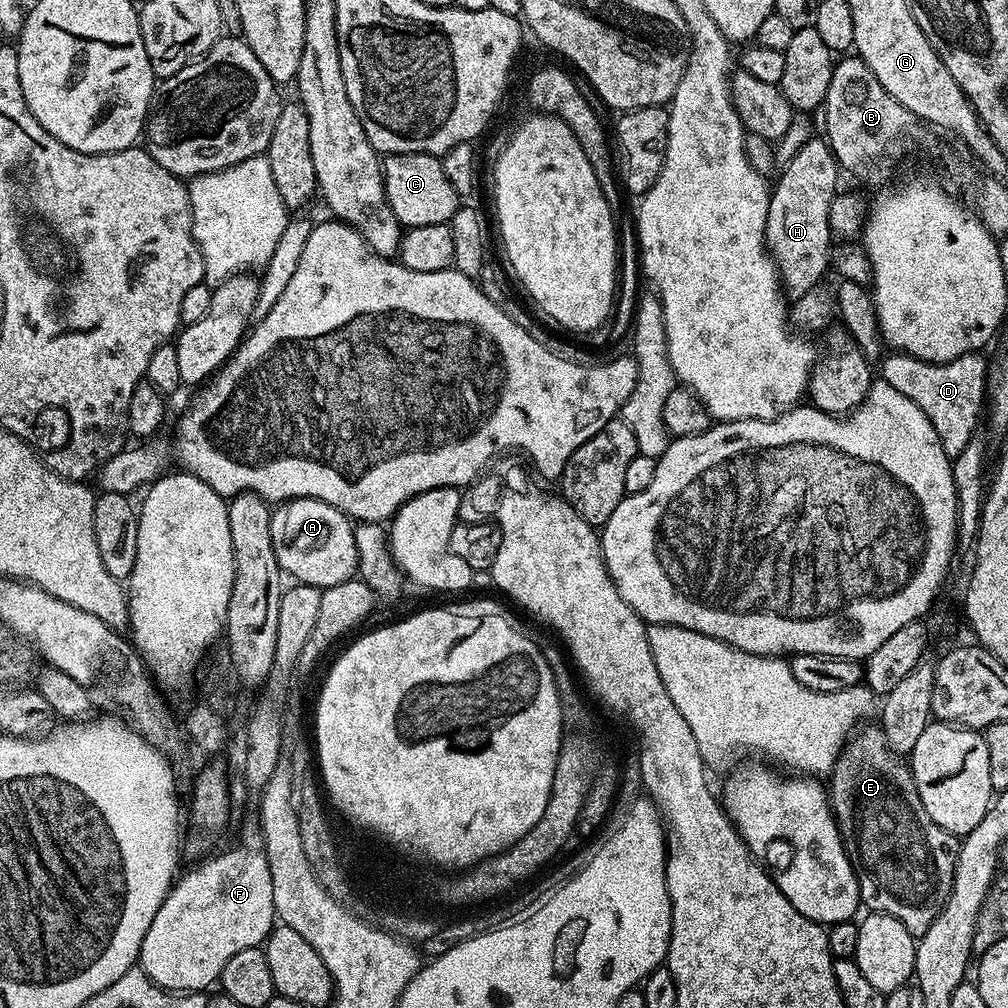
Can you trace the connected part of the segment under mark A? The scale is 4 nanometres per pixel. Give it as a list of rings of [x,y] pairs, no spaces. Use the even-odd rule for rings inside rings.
[[[294,499],[279,503],[272,511],[270,532],[281,571],[287,575],[289,573],[297,583],[323,590],[357,575],[358,554],[353,523],[344,512],[329,503],[318,499]]]

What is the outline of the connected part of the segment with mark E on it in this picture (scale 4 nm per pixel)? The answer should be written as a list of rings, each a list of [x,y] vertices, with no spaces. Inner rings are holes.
[[[865,723],[845,740],[831,772],[827,773],[826,791],[832,817],[836,820],[852,869],[856,872],[861,905],[872,912],[898,918],[911,936],[919,938],[943,910],[951,894],[958,840],[934,823],[930,814],[926,814],[918,798],[912,769],[900,760],[903,759],[886,742],[884,731],[875,723]]]

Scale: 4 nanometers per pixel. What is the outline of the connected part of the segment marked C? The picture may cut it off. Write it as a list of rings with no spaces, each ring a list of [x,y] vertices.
[[[393,152],[383,157],[382,163],[384,196],[390,210],[394,210],[396,221],[405,229],[449,223],[456,209],[461,207],[460,195],[450,186],[441,157],[421,152]]]

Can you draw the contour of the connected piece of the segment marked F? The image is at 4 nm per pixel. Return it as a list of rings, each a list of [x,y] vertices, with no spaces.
[[[254,820],[246,823],[238,836],[236,844],[226,852],[215,856],[216,855],[213,855],[212,857],[201,861],[199,863],[201,864],[200,866],[190,869],[185,875],[183,873],[173,883],[171,891],[168,892],[167,897],[163,900],[162,906],[159,907],[145,938],[143,938],[142,946],[140,947],[140,958],[138,961],[139,967],[141,967],[144,973],[160,988],[178,994],[207,991],[208,986],[212,984],[214,986],[215,983],[219,981],[219,976],[225,968],[226,962],[228,962],[234,954],[238,954],[241,950],[256,948],[263,945],[264,941],[267,940],[269,933],[271,933],[275,927],[276,917],[274,913],[274,894],[272,894],[272,874],[270,874],[270,864],[268,864],[265,840],[259,823]]]

